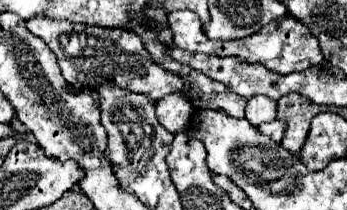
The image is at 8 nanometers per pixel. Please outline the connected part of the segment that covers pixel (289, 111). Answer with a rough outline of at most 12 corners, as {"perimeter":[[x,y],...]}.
{"perimeter":[[297,93],[281,97],[277,117],[287,123],[281,145],[297,155],[311,119],[325,107]]}

